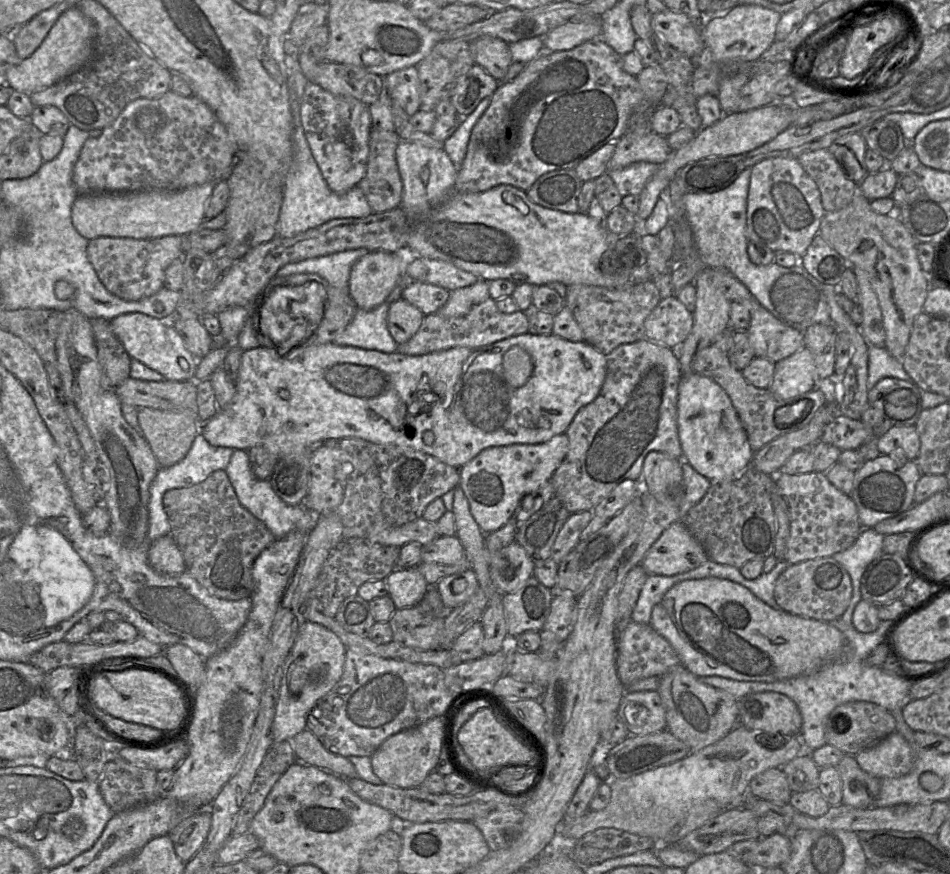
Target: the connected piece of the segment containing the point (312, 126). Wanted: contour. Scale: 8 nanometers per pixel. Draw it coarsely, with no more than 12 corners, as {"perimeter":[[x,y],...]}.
{"perimeter":[[308,81],[301,122],[329,188],[365,176],[369,106]]}

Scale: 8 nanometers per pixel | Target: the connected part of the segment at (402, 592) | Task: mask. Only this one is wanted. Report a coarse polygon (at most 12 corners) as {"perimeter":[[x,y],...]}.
{"perimeter":[[417,567],[384,581],[396,609],[417,605],[430,587]]}

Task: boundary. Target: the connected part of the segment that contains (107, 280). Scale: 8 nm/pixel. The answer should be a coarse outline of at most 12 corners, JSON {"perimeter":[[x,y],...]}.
{"perimeter":[[182,236],[98,237],[87,255],[113,295],[139,301],[164,287]]}

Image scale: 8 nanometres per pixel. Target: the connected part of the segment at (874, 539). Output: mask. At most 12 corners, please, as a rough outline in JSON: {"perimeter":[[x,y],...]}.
{"perimeter":[[864,528],[851,547],[832,556],[851,578],[852,597],[841,616],[852,624],[862,600],[860,580],[883,554],[884,536]]}

